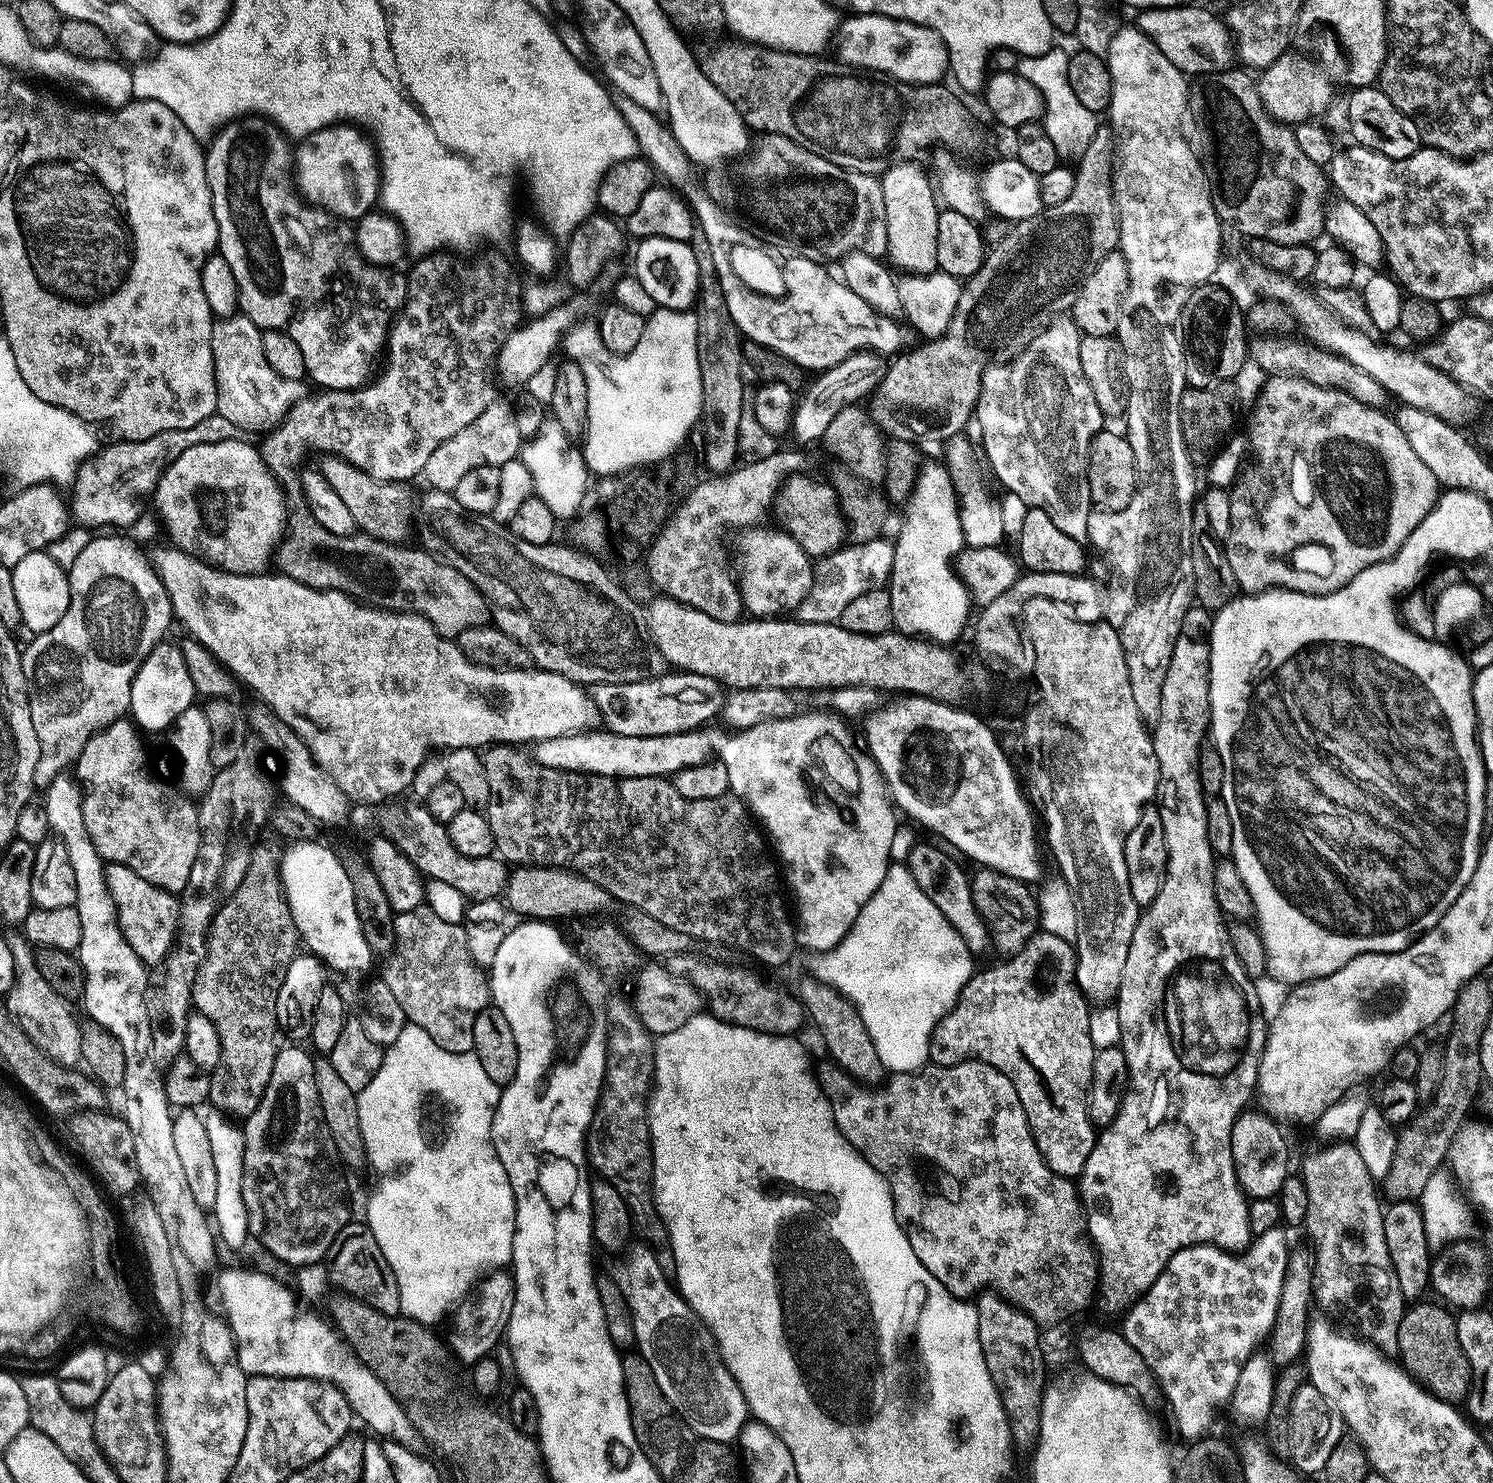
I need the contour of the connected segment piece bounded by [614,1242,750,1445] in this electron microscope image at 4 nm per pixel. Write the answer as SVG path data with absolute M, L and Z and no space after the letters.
M643 1242L634 1244L627 1249L627 1252L629 1251L628 1264L622 1265L617 1270L614 1283L624 1296L624 1304L628 1308L634 1330L635 1351L646 1362L646 1366L650 1366L651 1383L658 1390L662 1390L672 1411L683 1419L684 1425L695 1436L727 1445L739 1441L741 1430L750 1420L748 1403L744 1401L744 1392L736 1385L736 1380L720 1359L711 1335L697 1320L691 1306L680 1297L679 1291L670 1283L669 1277L668 1280L664 1277L667 1276L665 1269L655 1261L653 1250Z

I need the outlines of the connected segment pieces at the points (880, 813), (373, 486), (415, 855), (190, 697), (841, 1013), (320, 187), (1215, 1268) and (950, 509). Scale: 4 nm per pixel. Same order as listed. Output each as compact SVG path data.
M801 711L799 714L788 716L784 719L764 720L760 724L750 726L744 731L737 731L725 739L720 751L722 763L726 766L728 787L731 795L735 796L737 800L744 801L745 805L750 809L751 815L762 825L767 839L771 843L772 840L776 843L777 853L775 852L775 855L778 857L778 860L778 855L780 855L781 861L779 860L779 863L781 865L784 863L789 868L788 884L792 887L793 894L796 895L796 908L794 904L796 943L801 949L809 948L809 953L812 954L828 952L834 946L838 946L838 942L842 942L842 938L850 930L850 926L854 926L862 906L876 893L878 886L882 886L882 878L886 878L890 867L888 855L891 854L892 843L896 840L896 816L898 817L897 809L894 807L892 798L888 793L887 781L884 780L884 776L880 773L880 768L876 765L872 756L860 744L859 746L856 745L856 740L852 737L851 730L846 726L848 724L831 711L817 711Z
M331 454L323 457L318 471L334 486L338 498L342 498L354 517L357 529L361 533L375 536L377 540L386 540L389 544L400 544L408 534L408 492L403 483L394 480L379 480L354 466L349 460Z
M412 804L398 816L398 834L395 839L404 857L416 867L421 877L428 880L446 882L461 892L468 902L488 900L491 896L499 897L504 888L504 881L510 871L509 865L495 855L482 858L466 858L454 850L448 838L445 825L435 820L427 807Z
M160 642L146 652L130 686L130 716L145 733L160 732L163 728L165 731L175 716L193 707L197 699L196 687L190 682L190 670L186 670L179 647L166 643Z
M807 978L800 984L800 993L798 999L802 1005L803 1011L806 1013L809 1021L813 1020L816 1023L816 1028L820 1031L820 1036L824 1039L824 1048L829 1052L831 1063L837 1064L840 1069L852 1077L857 1084L865 1086L879 1086L885 1083L886 1070L882 1066L882 1062L878 1058L878 1052L874 1050L874 1044L870 1042L870 1036L866 1030L864 1023L859 1015L857 1015L855 1008L847 999L840 995L840 993L824 984L821 980L815 978Z
M344 122L309 131L307 135L294 148L294 183L301 197L338 217L355 217L356 176L375 177L378 172L378 153L373 141L359 127Z
M1198 1244L1194 1248L1178 1250L1178 1254L1174 1254L1170 1258L1170 1262L1164 1267L1162 1274L1158 1274L1158 1278L1150 1285L1147 1292L1135 1301L1132 1307L1127 1309L1122 1316L1122 1319L1124 1319L1124 1325L1122 1325L1124 1340L1138 1352L1146 1362L1148 1371L1156 1377L1159 1391L1162 1396L1168 1399L1168 1404L1172 1407L1172 1420L1176 1423L1177 1430L1185 1436L1188 1442L1198 1441L1207 1437L1213 1431L1211 1430L1212 1423L1216 1420L1216 1411L1219 1410L1220 1404L1224 1403L1225 1405L1228 1401L1231 1401L1232 1391L1242 1374L1244 1363L1261 1347L1260 1340L1267 1341L1269 1339L1276 1321L1286 1275L1285 1269L1282 1267L1281 1261L1279 1264L1278 1261L1271 1260L1270 1257L1263 1256L1260 1252L1254 1253L1253 1256L1248 1255L1227 1252L1226 1249L1217 1248L1214 1244Z
M943 463L919 465L916 473L916 485L908 495L904 508L904 525L900 533L894 536L896 553L892 578L886 587L890 594L890 606L894 606L895 631L913 638L923 638L934 644L945 646L955 645L955 640L964 632L964 627L969 627L968 611L974 608L974 601L968 595L968 588L958 575L954 561L964 551L964 535L960 525L960 510L958 498L954 493L954 478Z

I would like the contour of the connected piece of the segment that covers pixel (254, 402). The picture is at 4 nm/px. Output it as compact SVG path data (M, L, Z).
M243 314L221 316L212 325L216 412L236 428L267 429L279 424L285 412L306 392L301 381L287 380L266 362L261 331L250 317Z

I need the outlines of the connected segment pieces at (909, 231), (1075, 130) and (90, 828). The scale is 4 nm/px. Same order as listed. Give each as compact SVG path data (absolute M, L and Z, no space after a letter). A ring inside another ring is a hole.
M912 160L892 162L879 177L882 186L882 202L888 235L887 259L893 260L908 274L933 272L938 254L938 196L933 181Z
M1053 46L1046 52L1035 52L1029 55L1021 55L1018 60L1017 71L1024 76L1040 92L1044 100L1042 123L1047 134L1053 139L1054 148L1062 160L1068 160L1074 150L1086 142L1091 135L1097 133L1097 115L1082 106L1082 102L1075 97L1074 90L1070 87L1068 74L1067 51L1062 51L1058 46ZM1079 143L1079 144L1078 144Z
M128 718L113 719L111 724L105 724L92 733L74 760L74 776L84 793L82 818L86 822L86 834L90 834L90 842L94 842L94 850L98 850L101 860L108 864L130 866L138 878L146 878L146 882L162 890L180 894L191 878L202 851L200 813L191 799L179 800L172 796L171 790L162 781L152 777L143 738L141 729Z

